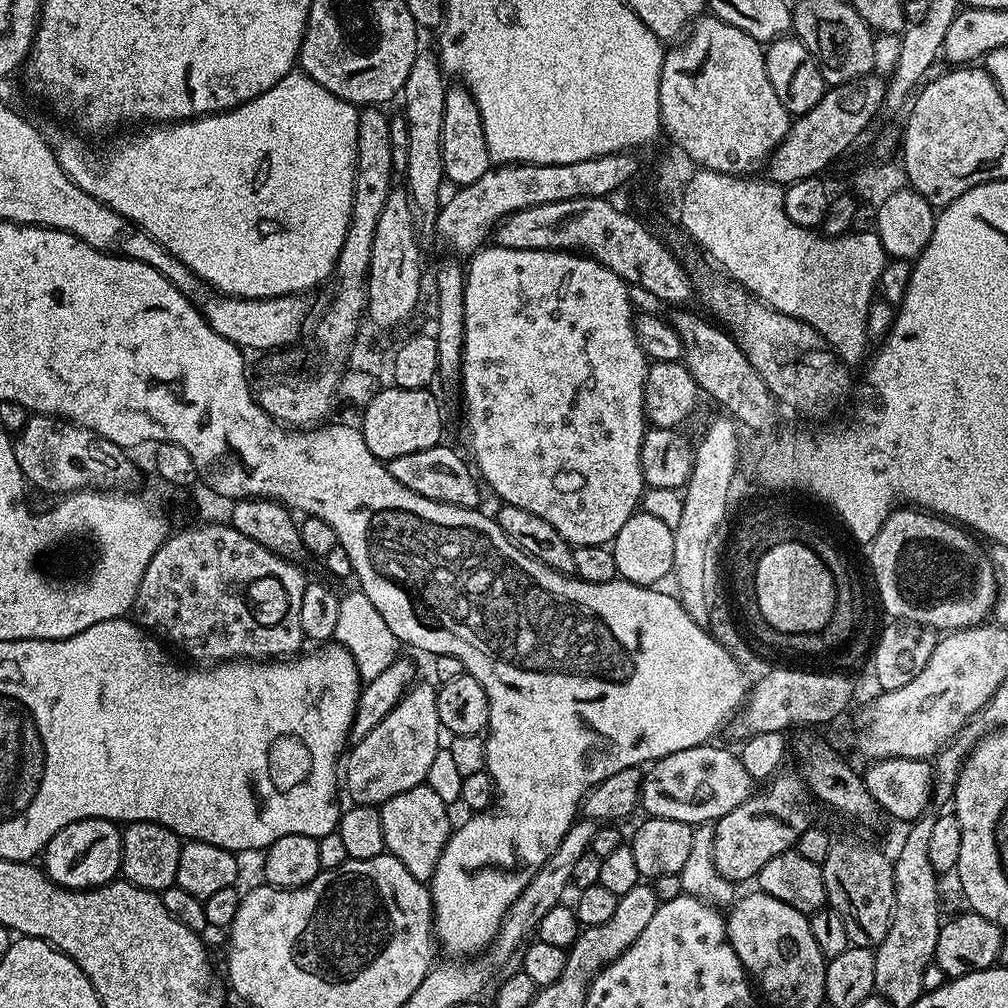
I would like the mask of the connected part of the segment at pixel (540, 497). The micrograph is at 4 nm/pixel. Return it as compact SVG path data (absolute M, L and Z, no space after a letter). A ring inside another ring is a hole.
M485 246L471 253L469 260L472 261L467 261L464 277L464 349L458 385L464 391L464 428L468 431L471 463L479 479L487 487L488 484L492 487L497 501L510 506L522 506L522 510L530 510L530 514L546 518L546 522L550 522L550 526L554 526L554 530L558 530L558 534L562 534L562 538L566 538L573 546L607 545L616 539L622 526L626 526L626 522L637 515L646 491L642 474L642 440L646 431L644 387L650 361L636 337L629 285L593 256L576 250L514 250Z

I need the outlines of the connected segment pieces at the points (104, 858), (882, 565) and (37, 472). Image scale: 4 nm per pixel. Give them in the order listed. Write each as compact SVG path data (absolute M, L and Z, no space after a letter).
M79 820L54 834L42 853L42 867L58 886L83 890L111 884L121 875L121 859L122 832L113 821Z
M900 511L888 515L870 545L872 576L888 616L933 630L971 628L987 621L996 606L998 581L989 553L976 545L977 537L927 511Z
M43 414L29 415L26 426L15 433L19 442L20 464L24 465L24 471L28 476L43 484L45 488L74 488L84 484L89 490L99 489L101 486L124 486L124 483L132 476L132 464L128 461L129 453L119 448L114 442L102 438L94 430L82 428L79 424L73 424L58 416L45 416Z

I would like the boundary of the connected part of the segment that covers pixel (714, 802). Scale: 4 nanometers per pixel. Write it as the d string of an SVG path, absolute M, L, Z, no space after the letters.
M716 742L699 744L690 750L678 750L674 754L666 754L655 761L644 772L644 781L640 787L640 808L649 817L666 818L670 822L686 822L693 826L708 826L720 820L730 810L742 806L754 794L754 782L750 774L746 774L746 766L742 766L739 755L728 748L719 748Z

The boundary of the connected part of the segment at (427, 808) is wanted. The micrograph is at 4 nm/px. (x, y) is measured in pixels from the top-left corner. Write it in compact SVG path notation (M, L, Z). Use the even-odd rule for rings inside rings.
M422 783L414 790L406 790L406 794L398 794L379 805L387 855L398 858L398 862L402 862L402 866L406 866L414 878L425 882L431 881L438 858L442 858L442 850L454 831L454 823L448 817L443 798L428 787L427 783Z

